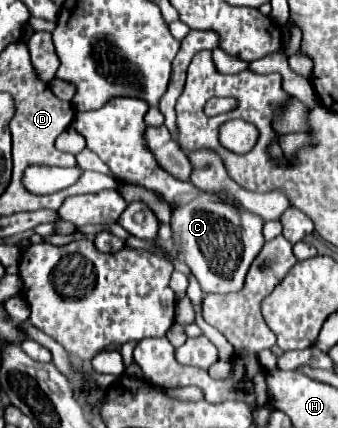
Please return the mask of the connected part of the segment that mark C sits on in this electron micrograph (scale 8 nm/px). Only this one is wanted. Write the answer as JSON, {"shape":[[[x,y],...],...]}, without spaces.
{"shape":[[[112,97],[98,111],[76,113],[72,127],[86,139],[86,147],[94,151],[116,175],[120,183],[138,183],[160,193],[174,211],[172,239],[182,259],[194,273],[204,295],[238,293],[244,287],[248,267],[264,245],[264,221],[246,209],[224,205],[214,195],[200,191],[192,183],[184,183],[158,167],[144,141],[144,113],[148,103],[134,97]]]}

